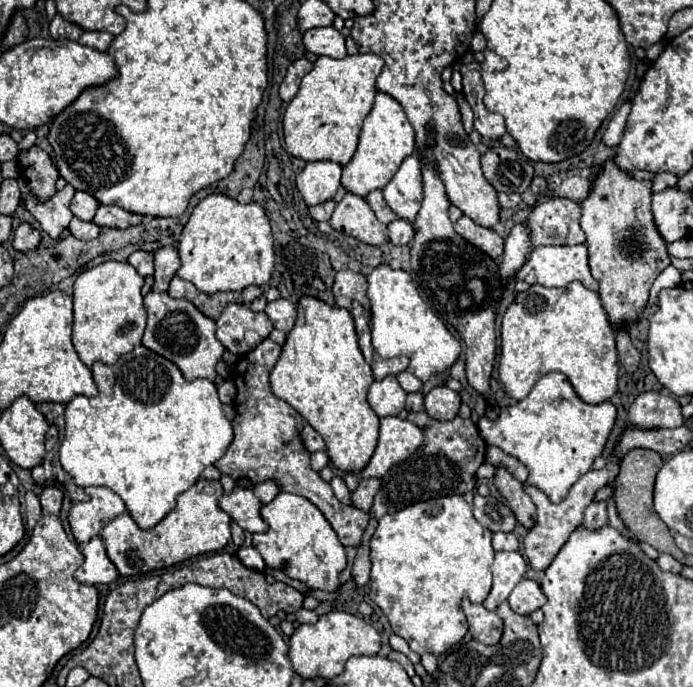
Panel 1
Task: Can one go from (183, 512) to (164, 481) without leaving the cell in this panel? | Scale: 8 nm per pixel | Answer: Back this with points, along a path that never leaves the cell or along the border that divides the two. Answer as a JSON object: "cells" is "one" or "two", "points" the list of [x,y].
{"cells":"two","points":[[126,511],[131,514],[133,520],[141,528],[154,528],[173,510],[176,506],[176,499],[183,492],[189,490],[201,477]]}

